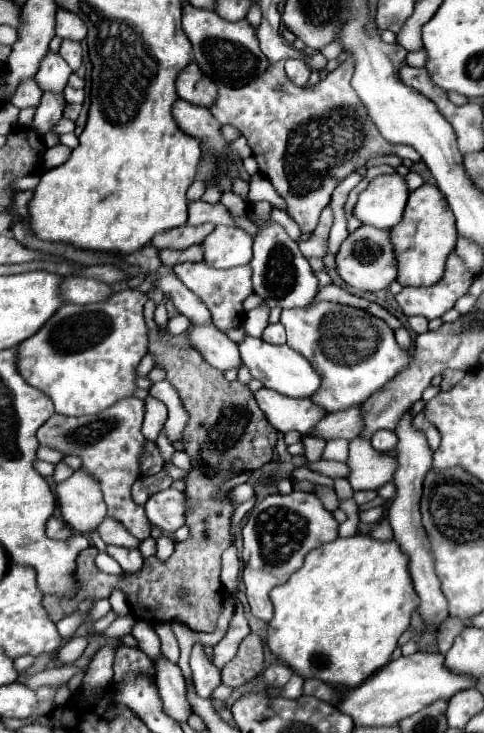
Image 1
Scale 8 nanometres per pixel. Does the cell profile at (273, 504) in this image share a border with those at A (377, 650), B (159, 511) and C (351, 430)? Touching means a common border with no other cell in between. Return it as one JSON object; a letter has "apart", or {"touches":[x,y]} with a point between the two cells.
{"A":{"touches":[292,574]},"B":"apart","C":"apart"}

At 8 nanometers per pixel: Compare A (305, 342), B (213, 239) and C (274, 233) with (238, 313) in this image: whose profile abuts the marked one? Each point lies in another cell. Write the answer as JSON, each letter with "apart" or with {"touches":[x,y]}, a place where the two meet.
{"A":"apart","B":{"touches":[223,268]},"C":{"touches":[250,278]}}

